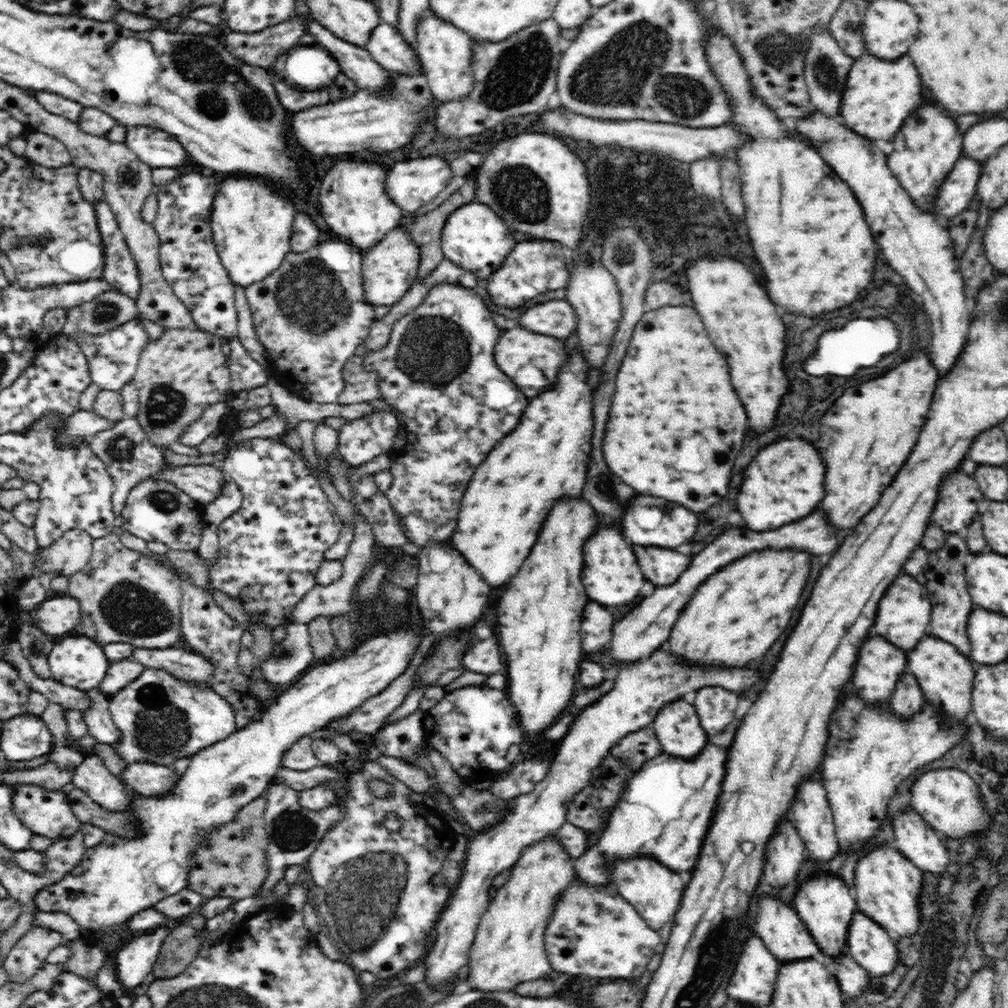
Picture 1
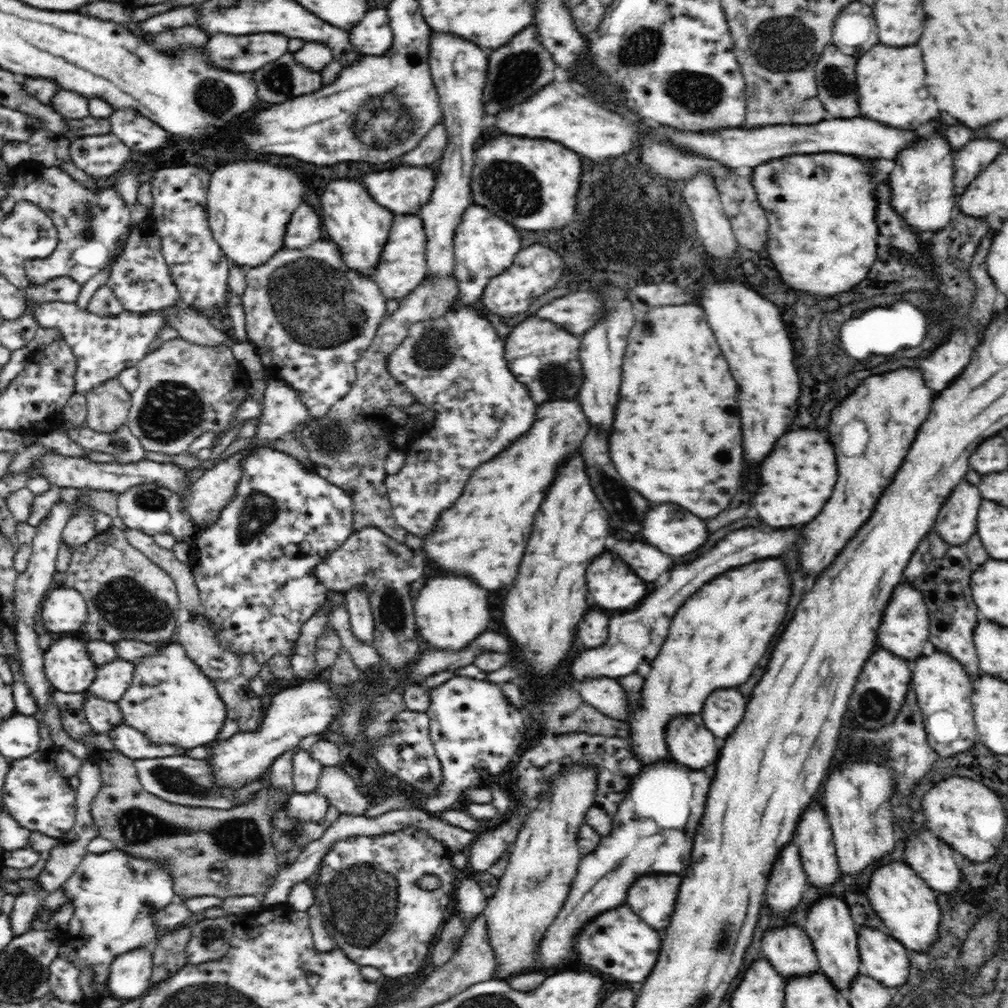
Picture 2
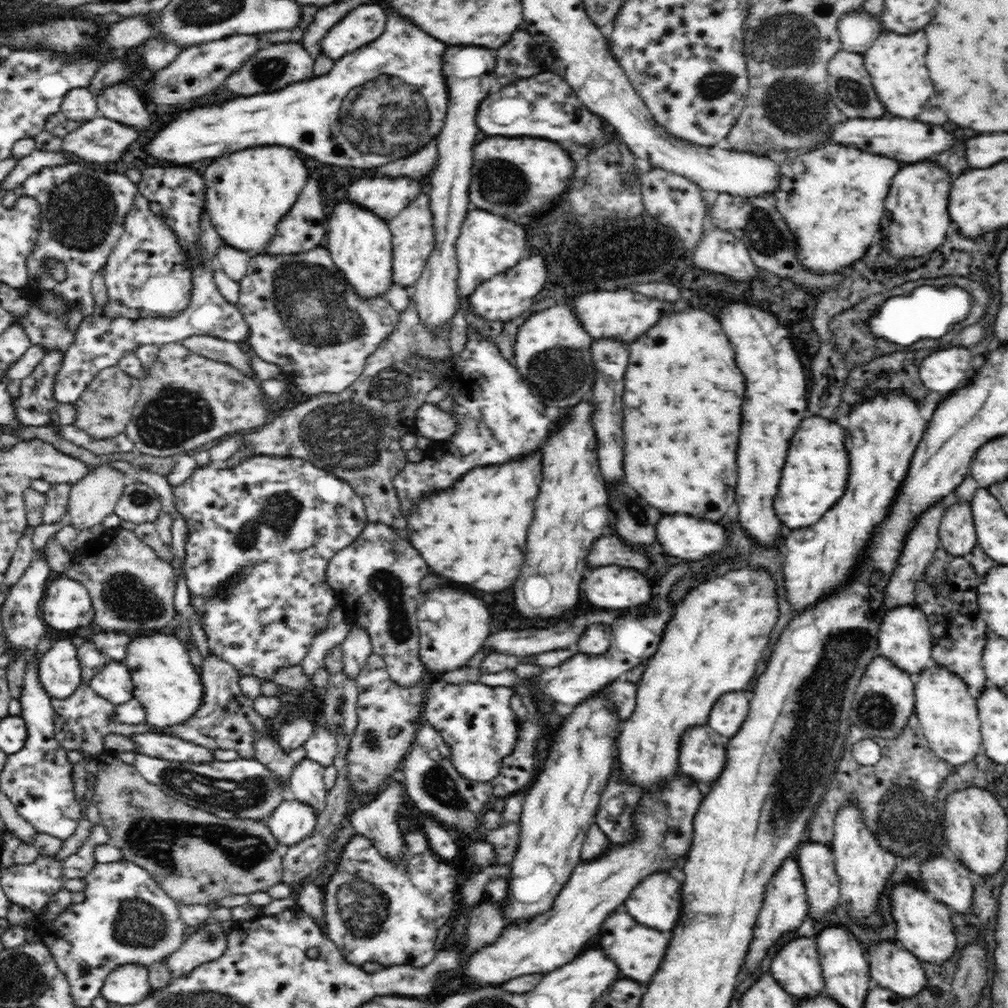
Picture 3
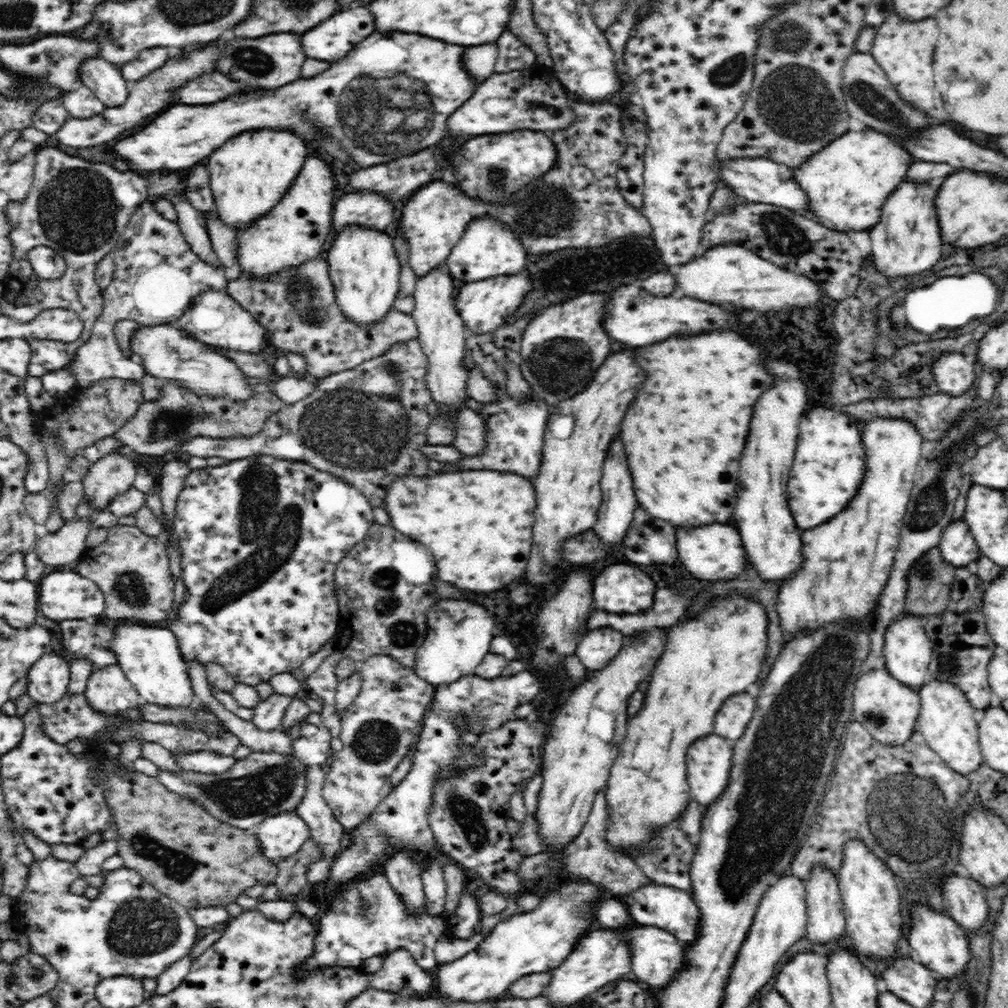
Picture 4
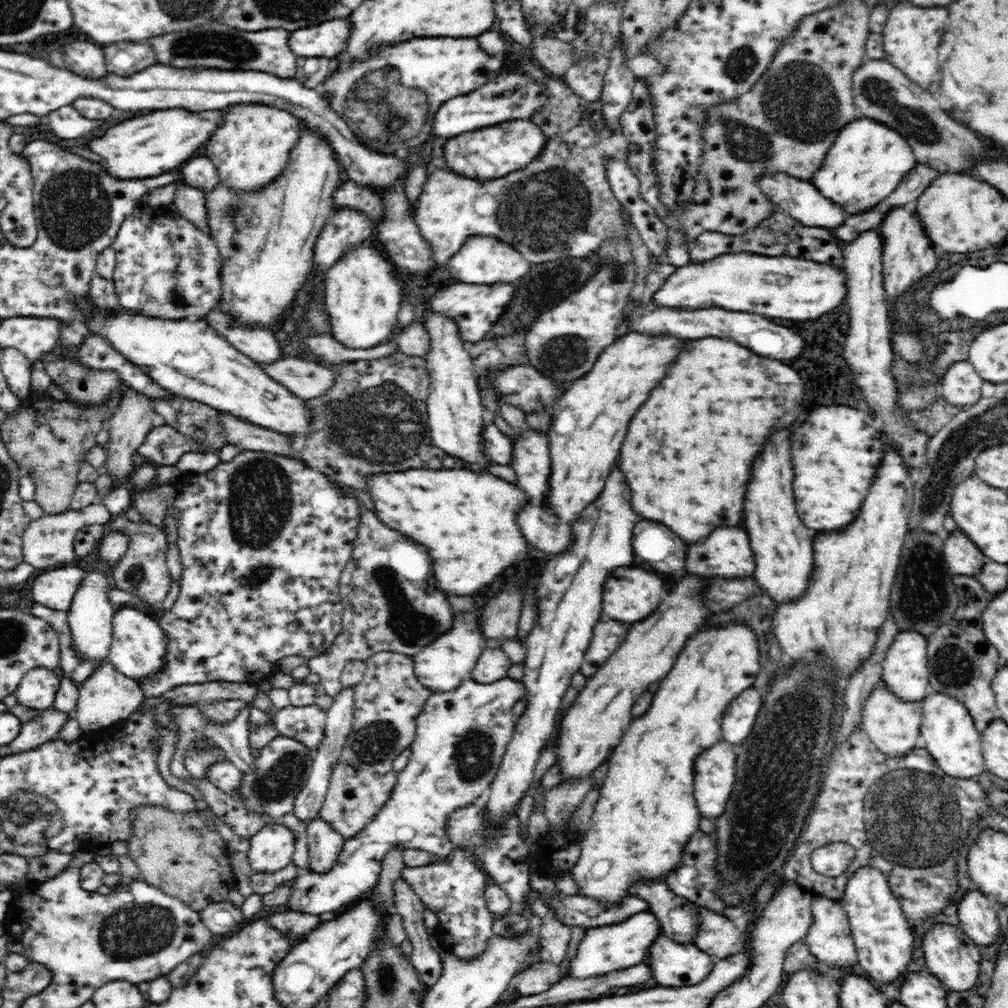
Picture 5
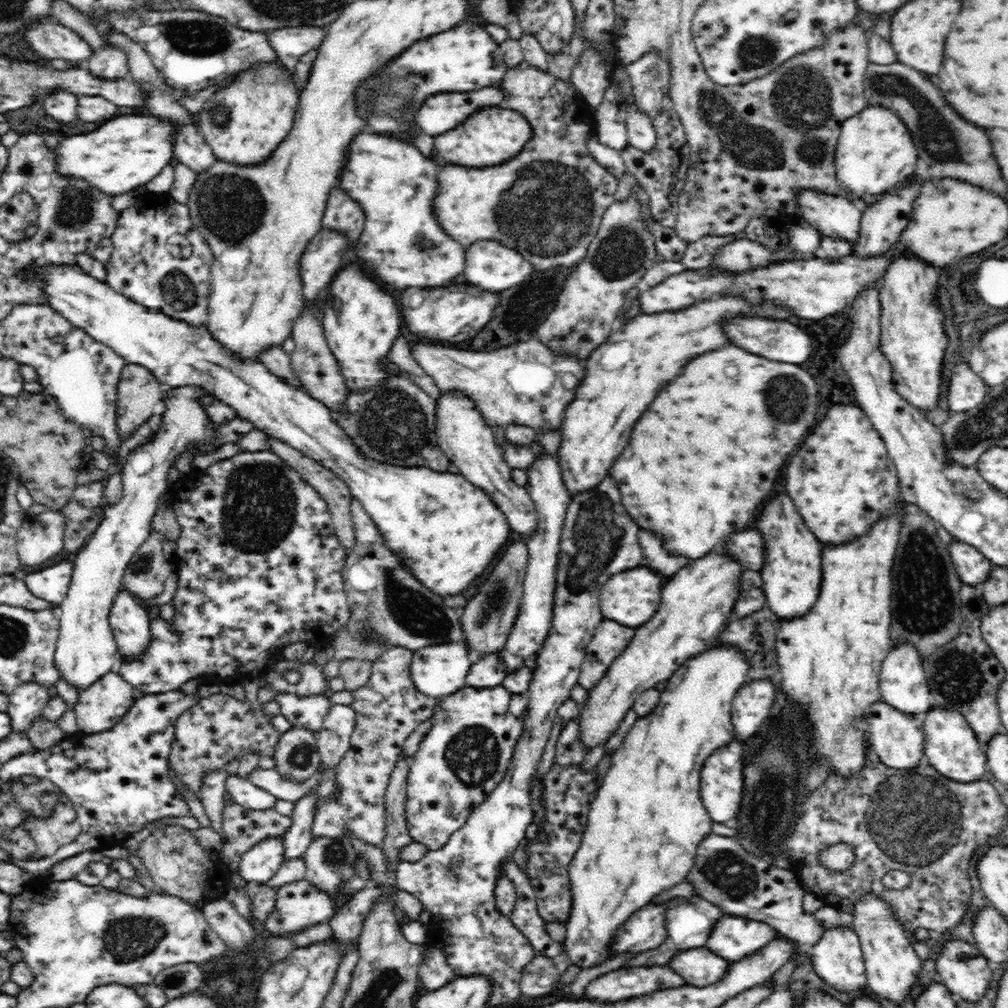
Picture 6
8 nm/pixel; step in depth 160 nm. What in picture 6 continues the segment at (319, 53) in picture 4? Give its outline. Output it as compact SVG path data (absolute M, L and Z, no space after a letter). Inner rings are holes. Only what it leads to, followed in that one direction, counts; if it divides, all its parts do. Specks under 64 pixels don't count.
M304 26L304 28L279 28L269 31L269 40L271 47L279 56L280 62L286 64L290 70L293 70L298 62L298 58L304 56L316 46L320 46L320 38L325 37L325 27Z

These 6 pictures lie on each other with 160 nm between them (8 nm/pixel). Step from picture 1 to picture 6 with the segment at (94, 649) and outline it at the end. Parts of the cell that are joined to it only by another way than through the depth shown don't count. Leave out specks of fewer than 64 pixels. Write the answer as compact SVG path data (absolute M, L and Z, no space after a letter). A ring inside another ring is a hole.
M36 682L23 684L9 695L7 713L14 732L26 732L34 718L42 714L42 709L51 699L53 689L45 689Z

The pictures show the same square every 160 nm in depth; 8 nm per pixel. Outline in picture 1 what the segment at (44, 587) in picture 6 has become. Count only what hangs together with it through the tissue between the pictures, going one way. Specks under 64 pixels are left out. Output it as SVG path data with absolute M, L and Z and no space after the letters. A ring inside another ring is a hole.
M68 595L45 599L30 612L32 624L55 640L56 636L64 636L74 630L79 625L80 618L79 602Z

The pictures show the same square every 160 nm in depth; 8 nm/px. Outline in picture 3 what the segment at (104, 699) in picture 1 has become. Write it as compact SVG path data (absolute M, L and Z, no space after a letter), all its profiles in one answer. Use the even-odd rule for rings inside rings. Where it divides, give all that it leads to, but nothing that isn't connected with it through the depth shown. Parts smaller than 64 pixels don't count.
M138 732L128 739L135 744L135 755L194 764L214 761L212 751L162 732Z

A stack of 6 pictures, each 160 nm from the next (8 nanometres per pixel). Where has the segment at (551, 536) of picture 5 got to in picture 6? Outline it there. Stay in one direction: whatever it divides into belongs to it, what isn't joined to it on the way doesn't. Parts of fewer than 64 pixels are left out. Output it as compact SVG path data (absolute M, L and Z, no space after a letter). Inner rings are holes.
M440 391L436 398L436 437L439 438L440 449L456 465L459 474L480 486L494 504L506 514L512 530L526 540L537 526L537 512L534 501L530 498L526 487L518 486L511 477L511 467L504 460L500 446L494 440L492 427L485 424L485 418L476 408L474 402L466 396L453 396Z

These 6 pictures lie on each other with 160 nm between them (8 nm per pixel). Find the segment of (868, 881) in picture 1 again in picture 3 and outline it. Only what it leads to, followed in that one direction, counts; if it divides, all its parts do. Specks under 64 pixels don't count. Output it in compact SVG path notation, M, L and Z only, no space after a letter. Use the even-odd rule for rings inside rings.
M907 880L894 886L888 894L890 913L896 924L896 942L919 960L942 964L956 952L956 935L950 922L950 908L912 886Z

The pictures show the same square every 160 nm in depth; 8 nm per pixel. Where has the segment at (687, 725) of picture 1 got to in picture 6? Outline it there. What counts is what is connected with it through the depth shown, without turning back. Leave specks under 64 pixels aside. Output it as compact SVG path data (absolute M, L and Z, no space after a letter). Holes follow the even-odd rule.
M730 742L728 746L717 749L716 754L712 754L708 758L708 762L704 762L704 770L702 770L702 778L700 778L700 794L702 794L704 806L706 806L708 814L712 816L713 822L727 824L738 816L742 788L744 788L742 768L744 768L744 752L738 742Z

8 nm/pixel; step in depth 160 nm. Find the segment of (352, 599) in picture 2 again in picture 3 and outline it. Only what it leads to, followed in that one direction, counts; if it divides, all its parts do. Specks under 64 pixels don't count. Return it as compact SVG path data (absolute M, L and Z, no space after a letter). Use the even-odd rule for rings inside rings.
M352 622L352 630L347 638L342 642L344 673L352 679L356 679L364 668L366 658L373 654L372 642L364 629L358 628L360 625Z

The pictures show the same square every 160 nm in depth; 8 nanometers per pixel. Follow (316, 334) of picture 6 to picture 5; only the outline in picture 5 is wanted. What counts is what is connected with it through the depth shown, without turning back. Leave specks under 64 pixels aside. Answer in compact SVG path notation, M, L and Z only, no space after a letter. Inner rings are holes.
M284 356L268 365L260 362L266 373L280 385L288 387L296 397L308 399L322 396L336 378L336 368L320 361L314 357L307 358Z

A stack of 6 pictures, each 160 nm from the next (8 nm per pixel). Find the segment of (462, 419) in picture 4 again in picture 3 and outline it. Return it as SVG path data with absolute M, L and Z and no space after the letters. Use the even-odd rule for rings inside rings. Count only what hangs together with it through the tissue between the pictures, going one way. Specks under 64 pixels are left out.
M424 403L416 414L416 435L430 441L444 441L454 434L456 421L451 412L442 412L435 404Z

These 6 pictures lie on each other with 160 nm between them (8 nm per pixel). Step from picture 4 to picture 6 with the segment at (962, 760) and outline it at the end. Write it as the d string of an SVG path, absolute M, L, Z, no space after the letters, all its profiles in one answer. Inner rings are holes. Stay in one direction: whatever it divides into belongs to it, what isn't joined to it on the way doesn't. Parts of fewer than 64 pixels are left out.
M931 706L931 709L924 714L924 719L924 760L932 765L938 773L965 784L983 780L989 775L984 747L977 741L975 733L962 713Z

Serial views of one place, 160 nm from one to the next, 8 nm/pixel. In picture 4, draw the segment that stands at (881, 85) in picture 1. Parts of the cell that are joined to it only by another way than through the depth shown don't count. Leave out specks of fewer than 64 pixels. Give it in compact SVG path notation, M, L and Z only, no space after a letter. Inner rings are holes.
M892 13L876 28L870 54L884 69L892 86L898 91L900 98L912 102L912 106L920 106L928 118L934 122L950 120L950 114L944 110L944 100L934 88L934 72L932 72L932 54L938 38L938 26L934 18L926 18L920 22L900 20L899 15Z

